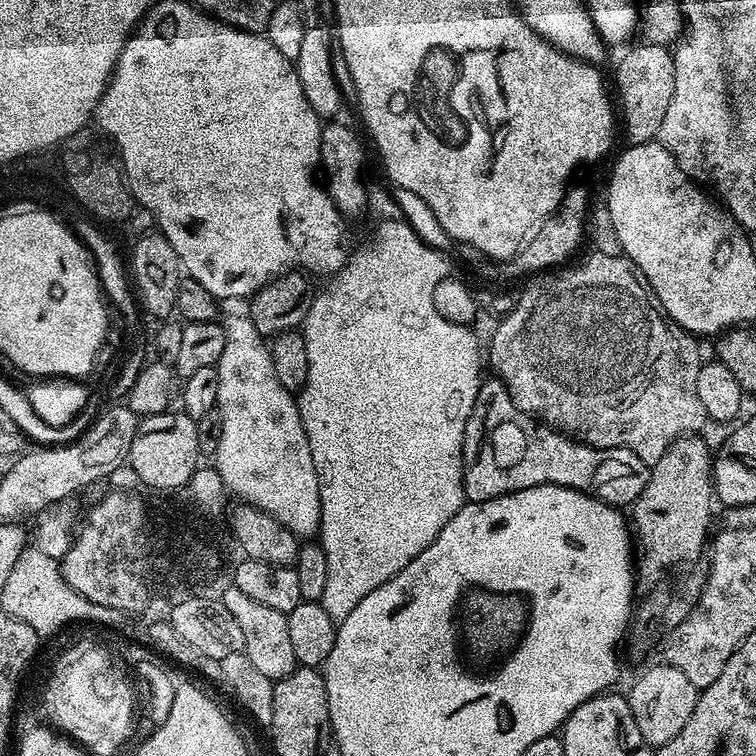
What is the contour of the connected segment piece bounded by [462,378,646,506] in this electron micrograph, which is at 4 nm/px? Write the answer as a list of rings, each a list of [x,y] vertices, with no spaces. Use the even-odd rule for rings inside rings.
[[[499,378],[491,379],[481,383],[464,431],[464,495],[469,501],[493,500],[507,492],[553,484],[587,492],[613,506],[636,503],[646,479],[646,466],[638,454],[625,448],[589,448],[537,422],[512,401]]]

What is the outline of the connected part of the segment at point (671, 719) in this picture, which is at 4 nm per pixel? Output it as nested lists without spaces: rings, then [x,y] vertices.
[[[657,662],[653,668],[646,669],[633,682],[632,689],[627,689],[626,695],[630,710],[634,714],[634,722],[638,722],[638,730],[642,730],[642,738],[646,738],[648,744],[659,746],[670,742],[670,738],[674,738],[674,734],[678,734],[678,730],[682,730],[682,726],[686,726],[686,722],[690,722],[690,714],[694,714],[698,690],[694,686],[694,682],[690,682],[690,678],[686,678],[686,674],[682,674],[682,670],[663,662]]]

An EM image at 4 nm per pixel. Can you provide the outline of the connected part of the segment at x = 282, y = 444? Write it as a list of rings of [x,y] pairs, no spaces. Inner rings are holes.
[[[247,314],[232,316],[224,324],[226,346],[218,358],[218,402],[222,414],[222,439],[218,441],[218,454],[214,467],[222,478],[225,489],[237,496],[237,501],[251,508],[270,514],[282,526],[286,526],[297,538],[312,538],[320,531],[320,495],[318,474],[310,454],[310,442],[306,442],[306,430],[302,426],[297,397],[278,382],[274,374],[271,347],[266,338],[258,334],[254,322]]]

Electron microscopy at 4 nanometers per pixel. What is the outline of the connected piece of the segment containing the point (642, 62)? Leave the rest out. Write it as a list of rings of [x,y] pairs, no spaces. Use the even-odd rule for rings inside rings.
[[[643,42],[637,43],[637,48],[632,48],[629,50],[628,53],[625,54],[624,57],[620,60],[620,65],[616,68],[616,92],[618,95],[620,95],[620,104],[618,100],[618,108],[620,111],[620,108],[622,111],[624,111],[624,128],[626,131],[628,131],[629,141],[631,141],[632,144],[646,144],[652,141],[655,141],[657,137],[659,137],[660,131],[662,130],[662,118],[666,118],[666,110],[670,107],[670,98],[674,98],[674,62],[672,61],[672,52],[669,51],[668,48],[663,48],[662,46],[658,46],[657,44],[646,44]]]

